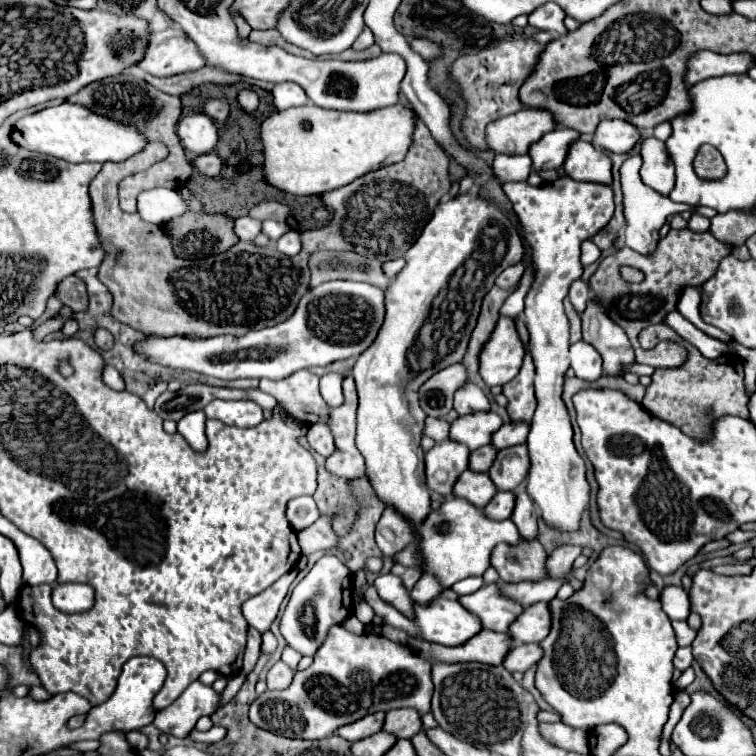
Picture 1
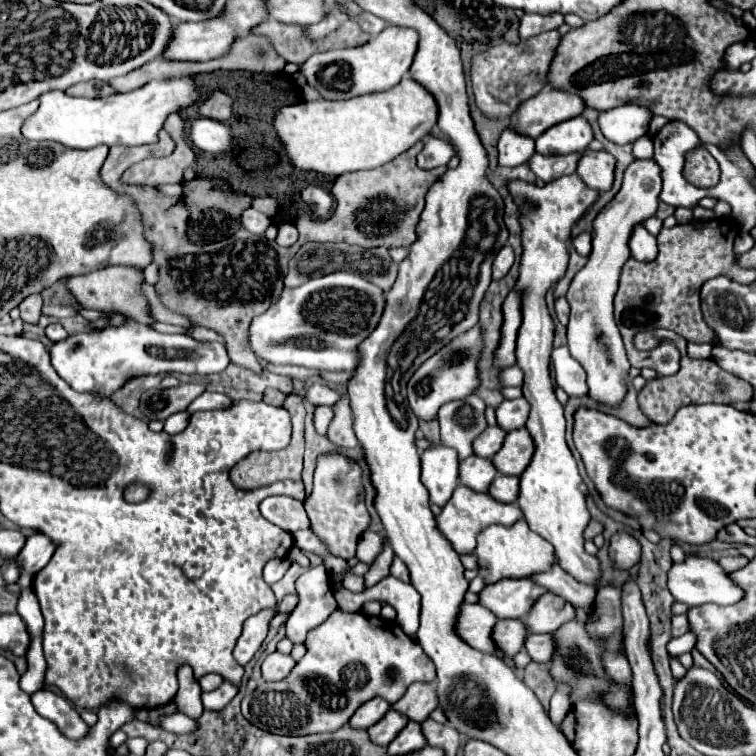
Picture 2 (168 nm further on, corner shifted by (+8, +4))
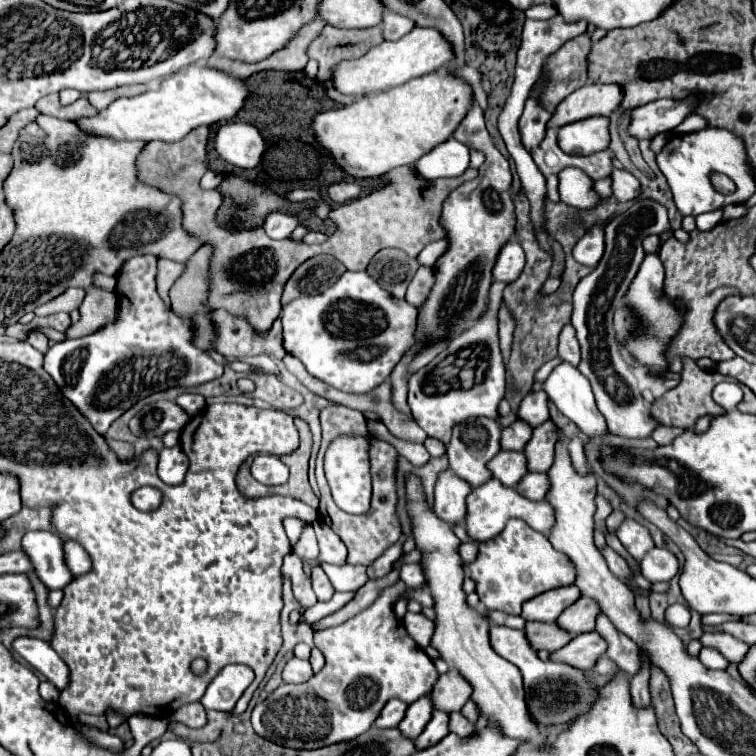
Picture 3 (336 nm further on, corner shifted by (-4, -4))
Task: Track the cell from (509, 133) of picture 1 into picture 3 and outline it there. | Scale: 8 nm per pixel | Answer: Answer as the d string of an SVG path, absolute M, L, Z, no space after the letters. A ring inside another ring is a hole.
M586 84L584 88L572 92L554 112L548 126L560 128L562 124L584 120L590 116L610 116L622 102L620 84Z

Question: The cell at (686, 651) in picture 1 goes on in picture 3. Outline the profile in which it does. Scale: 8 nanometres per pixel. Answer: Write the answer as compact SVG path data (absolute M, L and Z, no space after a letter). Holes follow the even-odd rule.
M706 632L706 634L702 634L700 642L704 646L712 646L712 648L720 650L732 664L740 664L750 648L746 642L740 642L738 638L734 638L728 632Z

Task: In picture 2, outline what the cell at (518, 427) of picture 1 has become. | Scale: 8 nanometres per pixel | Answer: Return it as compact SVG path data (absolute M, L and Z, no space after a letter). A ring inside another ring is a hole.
M516 398L516 400L504 400L498 408L496 408L496 420L498 426L504 432L512 432L518 430L526 424L528 420L528 402L524 398Z

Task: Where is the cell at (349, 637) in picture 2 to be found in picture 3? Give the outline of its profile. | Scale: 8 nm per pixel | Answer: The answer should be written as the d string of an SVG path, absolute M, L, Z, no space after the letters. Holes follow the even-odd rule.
M398 580L396 584L380 590L378 598L368 608L358 612L354 618L346 620L340 626L314 632L314 644L324 652L326 666L318 674L314 674L308 682L282 684L264 702L256 704L252 710L254 732L266 740L272 740L288 748L304 748L304 750L324 748L330 744L354 740L356 736L368 732L368 728L374 724L380 710L390 698L396 696L406 704L412 704L418 696L422 696L424 692L430 692L438 680L434 662L404 632L404 626L400 624L394 612L394 604L404 590L406 590L406 584Z

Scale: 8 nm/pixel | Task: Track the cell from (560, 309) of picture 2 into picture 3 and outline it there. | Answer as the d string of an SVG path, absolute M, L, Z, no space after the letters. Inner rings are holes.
M566 324L560 332L560 344L558 344L558 356L572 364L574 368L578 368L578 362L580 362L580 346L578 346L578 340L576 340L576 332L572 328L572 324Z

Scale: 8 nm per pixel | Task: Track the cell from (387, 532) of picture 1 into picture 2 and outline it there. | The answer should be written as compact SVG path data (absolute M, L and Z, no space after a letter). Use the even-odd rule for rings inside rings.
M384 540L382 544L382 552L376 556L374 564L370 566L370 570L364 574L364 580L366 580L366 588L370 588L372 584L380 582L382 578L386 578L390 574L390 564L392 564L392 558L394 558L394 550L392 546Z

